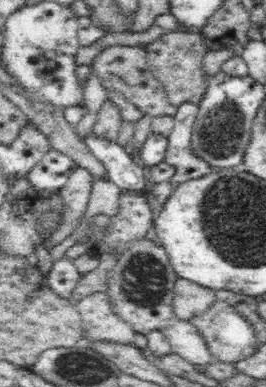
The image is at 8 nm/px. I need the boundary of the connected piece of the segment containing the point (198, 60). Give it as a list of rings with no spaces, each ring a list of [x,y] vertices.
[[[167,31],[155,41],[144,46],[147,68],[150,74],[168,89],[169,102],[180,107],[184,102],[200,104],[207,88],[208,76],[202,70],[202,59],[207,53],[200,33]]]

